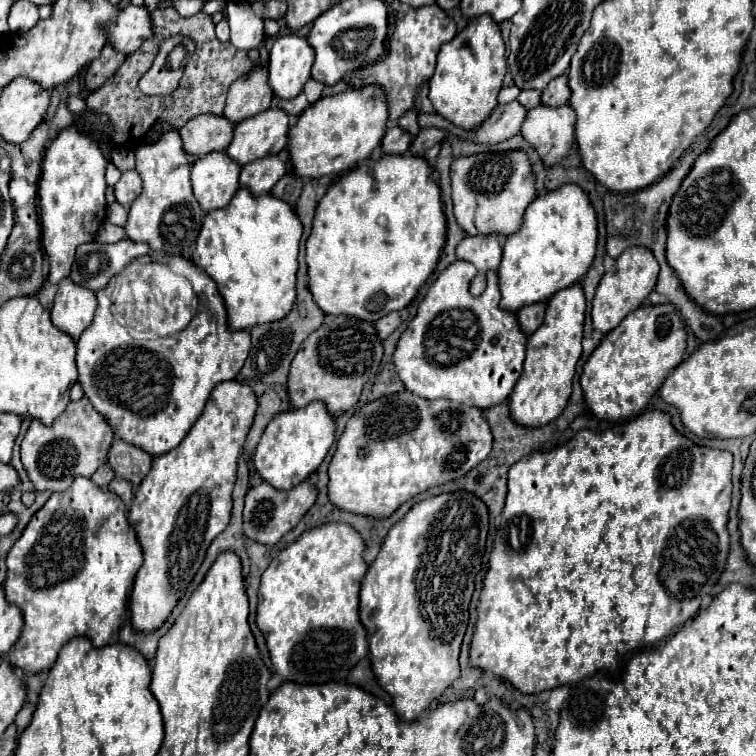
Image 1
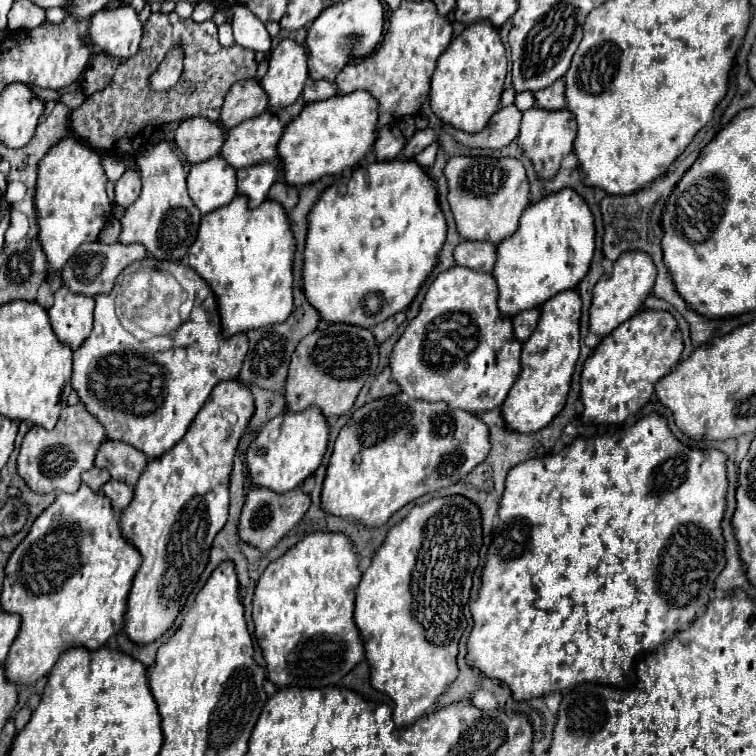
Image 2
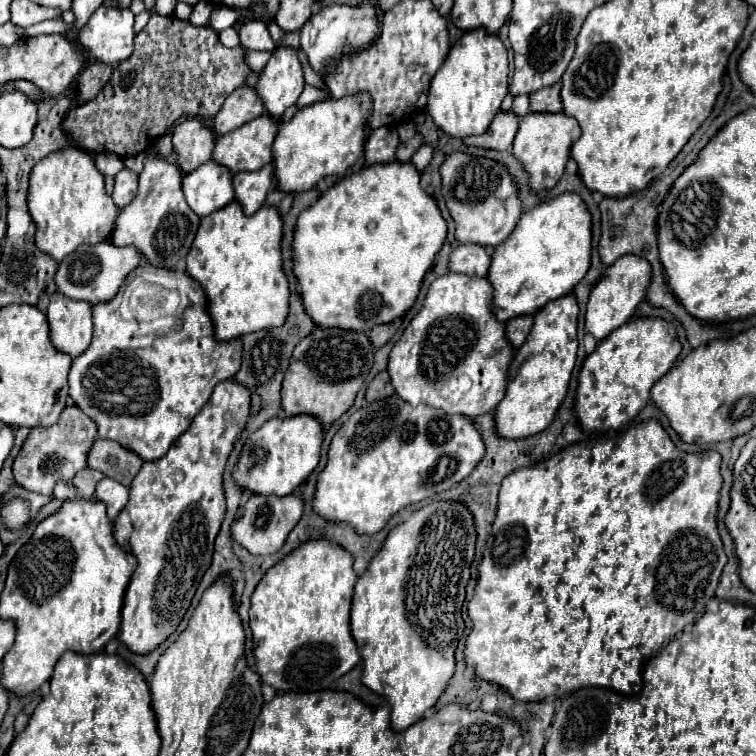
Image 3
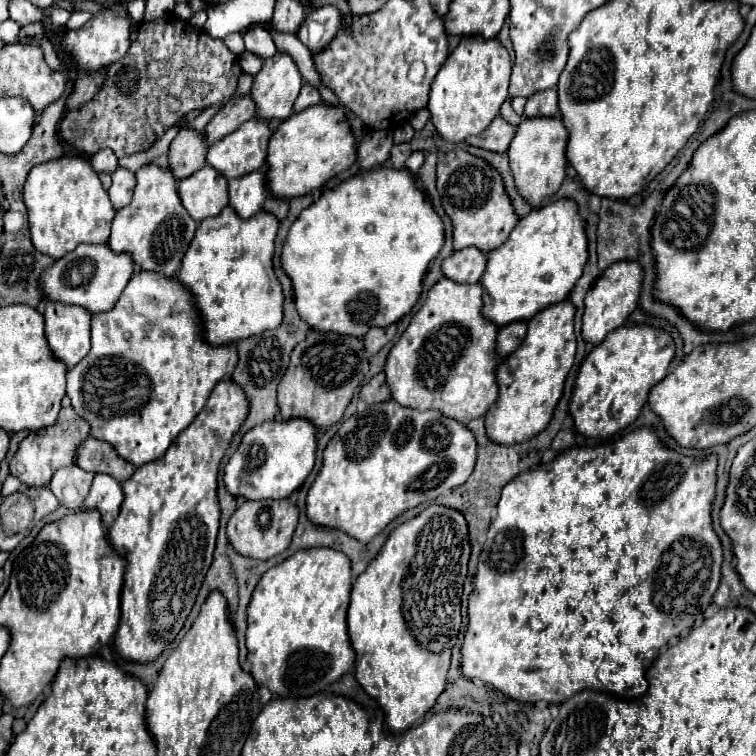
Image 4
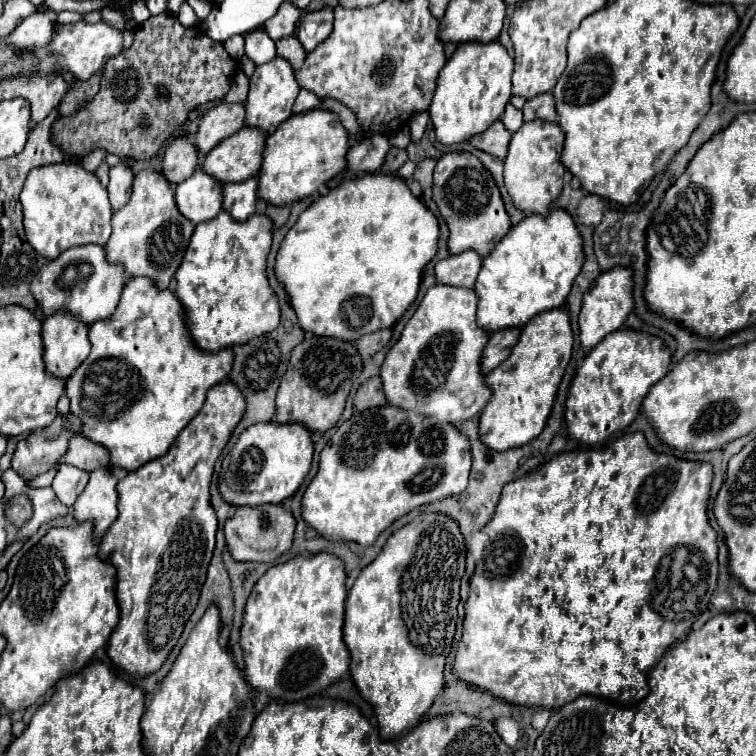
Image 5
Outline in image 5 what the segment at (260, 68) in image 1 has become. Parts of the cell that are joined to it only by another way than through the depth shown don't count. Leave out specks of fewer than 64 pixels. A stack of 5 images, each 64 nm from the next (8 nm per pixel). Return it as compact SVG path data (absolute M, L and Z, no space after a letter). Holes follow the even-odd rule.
M244 102L240 104L218 104L210 108L200 122L200 130L194 138L200 154L210 152L218 142L232 136L244 126Z

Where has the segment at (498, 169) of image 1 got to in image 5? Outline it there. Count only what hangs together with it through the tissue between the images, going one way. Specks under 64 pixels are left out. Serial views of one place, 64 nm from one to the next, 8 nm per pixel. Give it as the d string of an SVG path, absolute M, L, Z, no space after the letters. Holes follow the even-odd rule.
M448 152L438 160L434 168L434 202L450 228L450 254L460 254L462 250L472 248L484 258L512 228L504 200L490 170L470 152Z

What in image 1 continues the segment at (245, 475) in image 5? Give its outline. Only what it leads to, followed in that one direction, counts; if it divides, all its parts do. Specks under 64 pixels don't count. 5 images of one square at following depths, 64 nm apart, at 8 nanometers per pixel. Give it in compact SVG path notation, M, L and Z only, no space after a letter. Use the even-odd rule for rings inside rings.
M310 402L300 410L282 412L268 424L258 442L254 454L256 470L274 488L290 490L292 486L300 484L312 472L318 470L334 440L336 440L336 422L332 414L324 412L324 406L320 406L320 402Z

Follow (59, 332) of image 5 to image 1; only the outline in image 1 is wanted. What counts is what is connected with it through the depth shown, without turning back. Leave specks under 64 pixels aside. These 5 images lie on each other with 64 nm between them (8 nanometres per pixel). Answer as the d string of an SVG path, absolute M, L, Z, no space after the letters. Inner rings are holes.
M64 278L58 284L54 304L52 304L52 322L62 332L70 334L74 340L90 326L96 312L98 300L92 290L86 286L76 286L70 278Z

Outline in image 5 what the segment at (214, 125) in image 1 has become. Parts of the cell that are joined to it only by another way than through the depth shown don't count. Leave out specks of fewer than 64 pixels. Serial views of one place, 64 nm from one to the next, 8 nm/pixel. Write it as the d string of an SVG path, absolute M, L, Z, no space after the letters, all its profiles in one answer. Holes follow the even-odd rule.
M180 136L174 138L166 148L162 172L172 184L180 184L192 172L198 170L198 162L200 162L200 152L196 150L194 140L188 136Z

